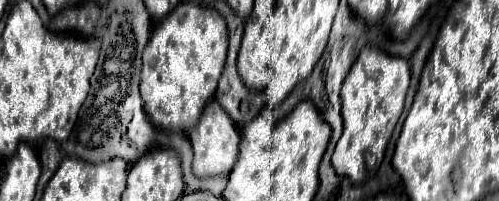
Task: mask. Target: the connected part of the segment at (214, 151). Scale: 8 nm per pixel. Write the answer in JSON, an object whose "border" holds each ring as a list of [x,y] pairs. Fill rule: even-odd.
{"border":[[[213,100],[205,106],[199,124],[189,132],[189,140],[193,144],[193,174],[197,178],[211,178],[211,176],[221,176],[221,174],[229,174],[237,154],[239,154],[239,132],[235,128],[235,124],[231,122],[229,114]]]}

